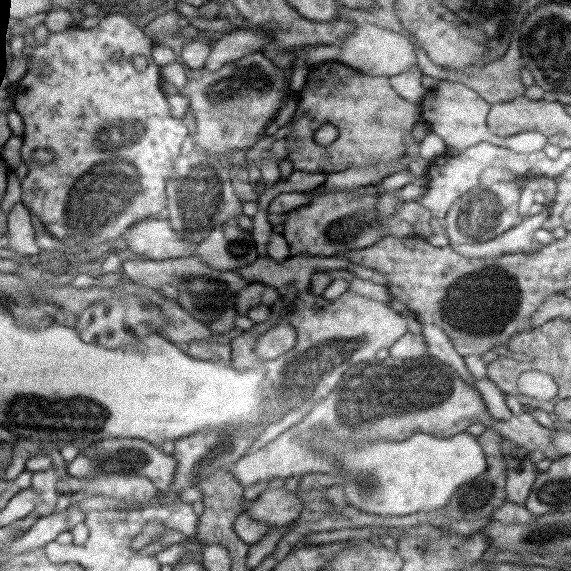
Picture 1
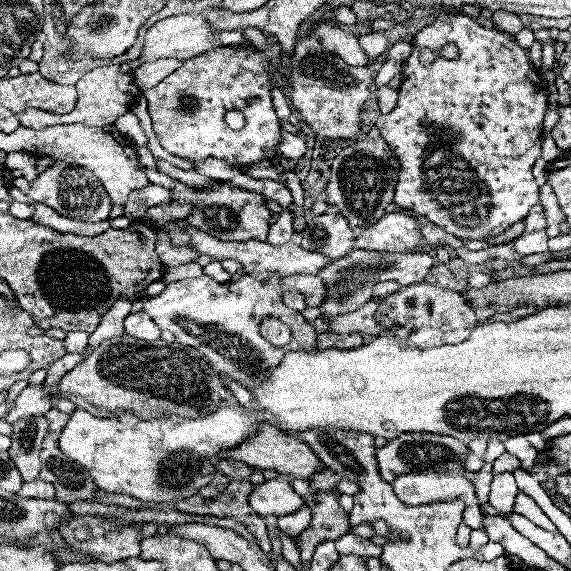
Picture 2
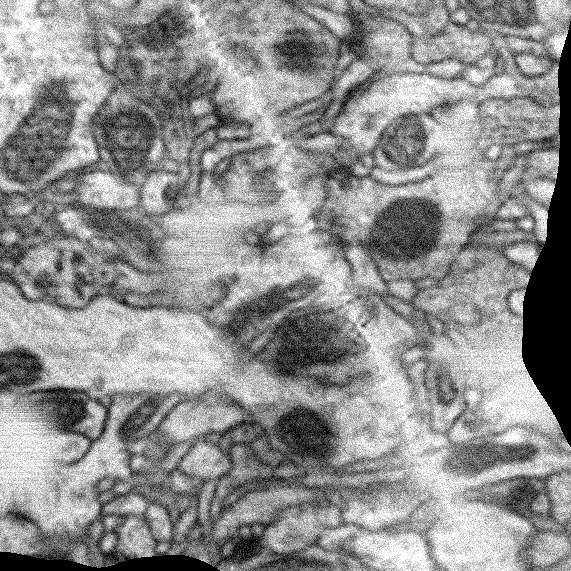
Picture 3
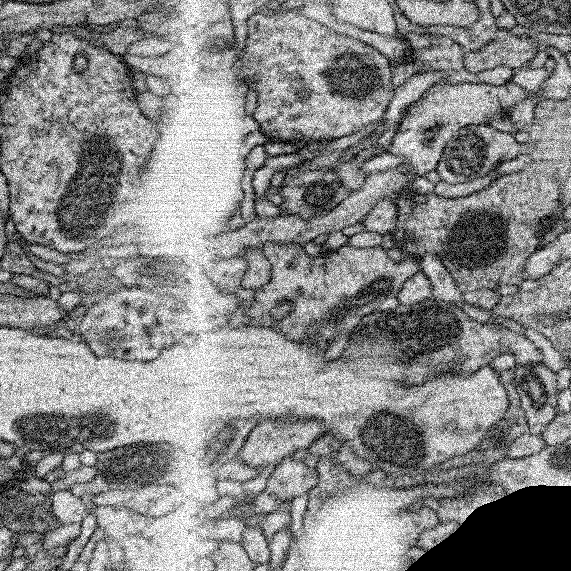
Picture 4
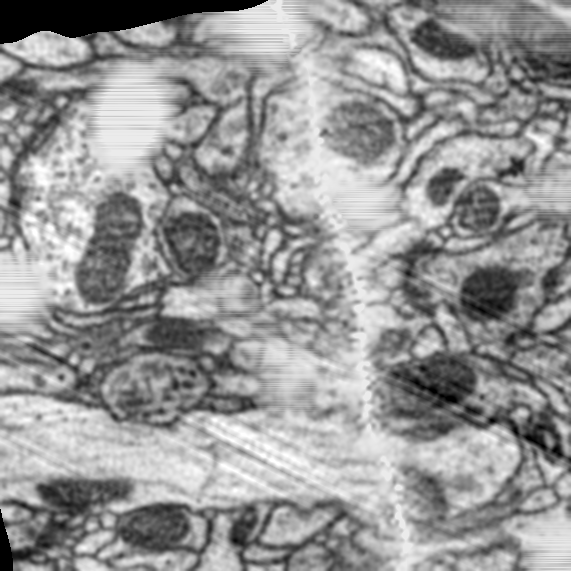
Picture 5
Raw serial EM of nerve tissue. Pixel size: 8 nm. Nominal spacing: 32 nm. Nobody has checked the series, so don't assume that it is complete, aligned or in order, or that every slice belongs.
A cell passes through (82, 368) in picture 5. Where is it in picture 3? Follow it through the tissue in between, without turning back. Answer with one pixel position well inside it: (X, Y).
(11, 238)

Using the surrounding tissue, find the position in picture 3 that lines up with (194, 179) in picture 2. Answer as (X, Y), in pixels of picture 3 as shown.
(284, 127)

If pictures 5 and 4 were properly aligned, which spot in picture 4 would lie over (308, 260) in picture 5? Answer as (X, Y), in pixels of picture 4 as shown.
(288, 180)

